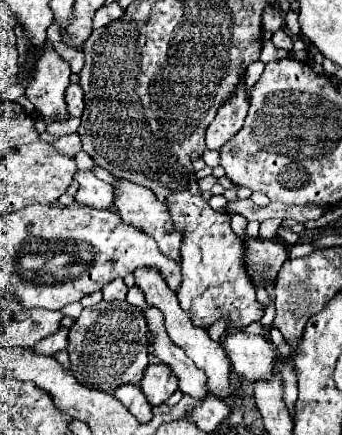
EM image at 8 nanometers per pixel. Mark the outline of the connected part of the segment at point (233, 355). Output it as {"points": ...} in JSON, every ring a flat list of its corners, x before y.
{"points":[[237,331,223,339,225,351,233,363,233,371,245,383,269,381,275,369,275,357,261,335]]}

